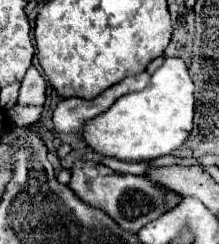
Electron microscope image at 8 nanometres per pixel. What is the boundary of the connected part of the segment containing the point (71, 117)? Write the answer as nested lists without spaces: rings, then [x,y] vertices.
[[[141,72],[137,76],[123,78],[123,82],[113,84],[111,88],[107,88],[105,92],[101,92],[93,100],[81,100],[81,98],[61,100],[57,104],[57,108],[55,108],[55,114],[53,114],[55,132],[81,134],[83,132],[83,124],[87,120],[91,120],[97,114],[101,114],[103,110],[107,110],[117,98],[121,98],[121,96],[125,96],[129,92],[143,90],[149,84],[149,78],[151,76],[147,72]]]

